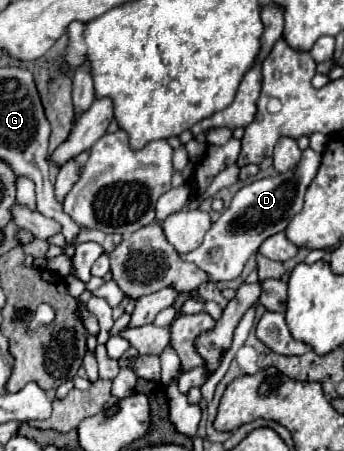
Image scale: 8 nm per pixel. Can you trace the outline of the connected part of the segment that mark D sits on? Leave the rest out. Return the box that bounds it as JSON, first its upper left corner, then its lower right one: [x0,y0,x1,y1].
[183,148,321,282]

